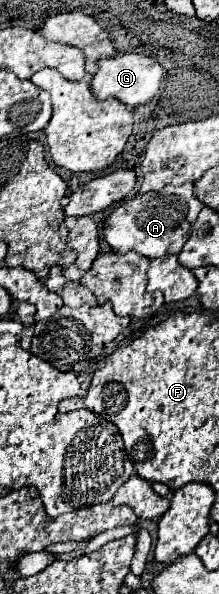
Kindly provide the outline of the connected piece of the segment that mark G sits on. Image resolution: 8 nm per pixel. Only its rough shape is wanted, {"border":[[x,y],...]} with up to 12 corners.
{"border":[[142,54],[102,58],[96,100],[140,106],[156,96],[162,66]]}

